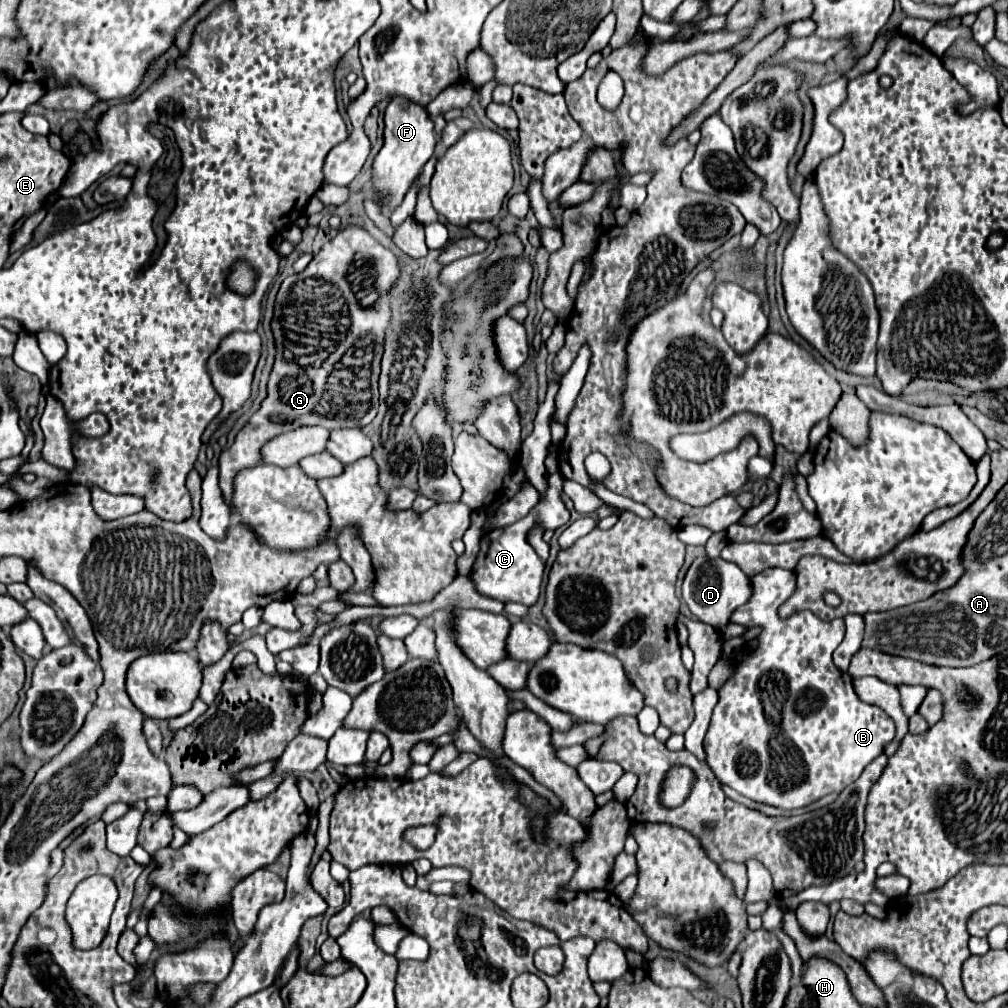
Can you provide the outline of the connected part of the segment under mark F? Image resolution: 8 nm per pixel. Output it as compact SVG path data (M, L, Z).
M392 98L384 112L384 146L374 158L372 164L372 186L374 186L374 202L380 206L382 214L390 216L404 200L412 182L420 176L422 166L432 158L436 148L434 122L426 114L426 110L414 102L406 102L404 98Z

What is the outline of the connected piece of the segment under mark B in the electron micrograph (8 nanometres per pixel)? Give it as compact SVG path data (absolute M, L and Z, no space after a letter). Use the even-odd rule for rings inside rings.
M766 568L764 572L752 576L750 584L750 600L734 610L730 622L744 628L758 626L762 632L756 636L758 646L754 650L746 646L736 652L734 674L718 690L716 712L712 712L712 722L704 738L706 764L722 784L754 802L786 810L804 808L830 792L842 792L850 786L862 774L864 766L880 756L886 742L894 738L894 722L882 708L862 702L854 692L850 674L840 672L834 666L832 652L844 638L844 622L840 618L822 622L808 610L796 612L786 620L778 618L778 606L796 592L794 572ZM760 698L774 698L774 720L768 720Z

